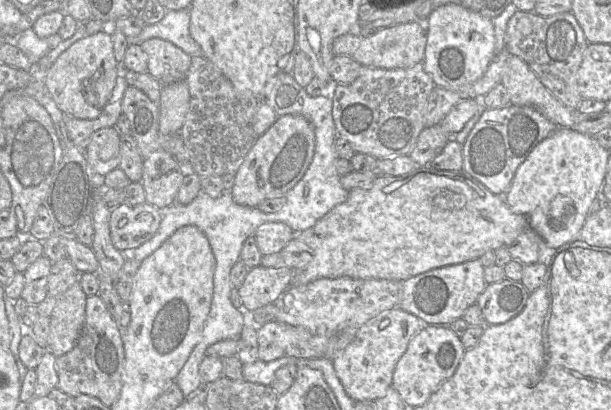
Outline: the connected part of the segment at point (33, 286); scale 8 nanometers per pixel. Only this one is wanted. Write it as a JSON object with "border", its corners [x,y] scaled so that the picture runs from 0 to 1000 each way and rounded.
{"border":[[[74,622],[59,632],[41,661],[34,727],[47,744],[62,744],[77,729],[79,678],[85,639]]]}

